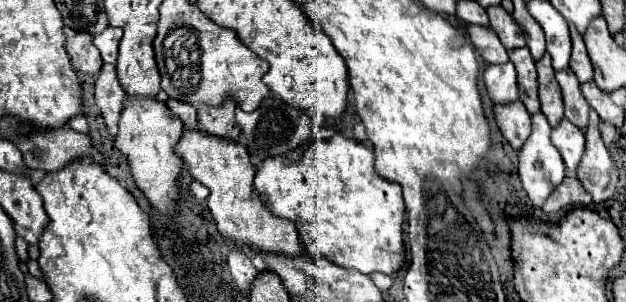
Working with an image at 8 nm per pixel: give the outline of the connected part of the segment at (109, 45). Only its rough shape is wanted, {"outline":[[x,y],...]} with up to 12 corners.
{"outline":[[109,26],[93,44],[103,62],[115,64],[123,30]]}

